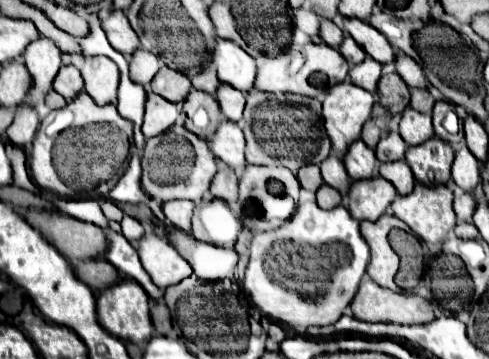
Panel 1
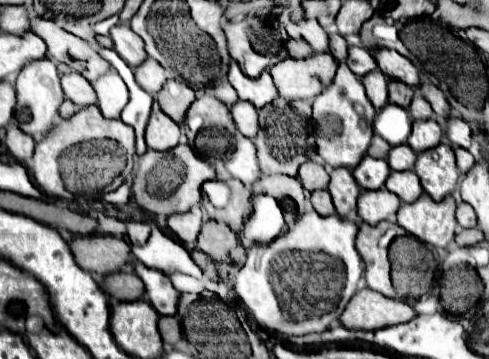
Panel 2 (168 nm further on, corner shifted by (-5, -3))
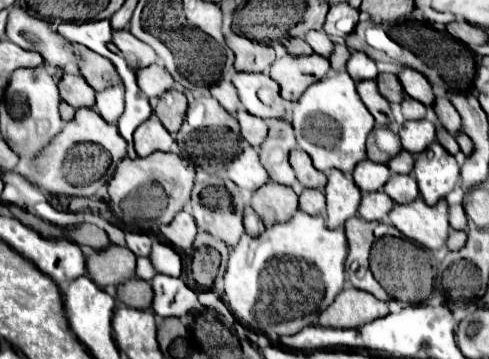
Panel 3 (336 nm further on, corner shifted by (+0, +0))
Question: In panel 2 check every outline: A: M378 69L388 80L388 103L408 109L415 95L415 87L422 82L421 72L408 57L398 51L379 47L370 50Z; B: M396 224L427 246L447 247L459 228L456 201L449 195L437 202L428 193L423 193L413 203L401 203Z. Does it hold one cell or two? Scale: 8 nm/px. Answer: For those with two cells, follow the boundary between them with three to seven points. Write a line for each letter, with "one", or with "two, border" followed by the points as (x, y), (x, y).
A: two, border (387, 78), (395, 78), (414, 87)
B: one

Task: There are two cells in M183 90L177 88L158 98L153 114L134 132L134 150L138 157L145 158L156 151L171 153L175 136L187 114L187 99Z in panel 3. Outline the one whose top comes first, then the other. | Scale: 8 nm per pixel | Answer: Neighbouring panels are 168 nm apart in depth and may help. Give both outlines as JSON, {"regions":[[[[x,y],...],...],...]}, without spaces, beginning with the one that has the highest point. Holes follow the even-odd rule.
{"regions":[[[[177,88],[161,95],[154,106],[153,113],[173,137],[179,134],[187,114],[186,98],[183,90]]],[[[155,113],[147,122],[143,122],[134,132],[134,150],[138,157],[145,158],[156,151],[171,153],[175,137],[162,126]]]]}

